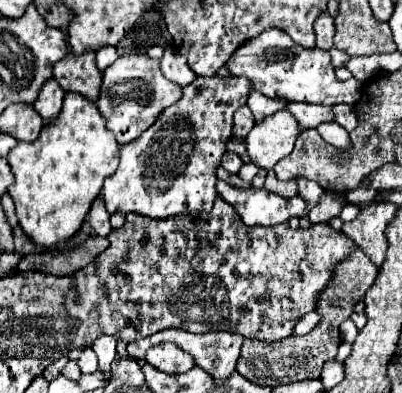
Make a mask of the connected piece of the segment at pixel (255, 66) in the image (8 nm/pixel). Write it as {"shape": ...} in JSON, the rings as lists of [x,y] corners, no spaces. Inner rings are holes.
{"shape":[[[269,29],[249,43],[241,45],[227,63],[233,75],[245,75],[253,81],[255,91],[261,91],[273,99],[285,99],[287,103],[313,103],[313,105],[355,105],[361,99],[361,83],[351,77],[349,81],[339,81],[331,65],[327,51],[313,49],[305,51],[301,45],[293,43],[289,35],[279,29]]]}

